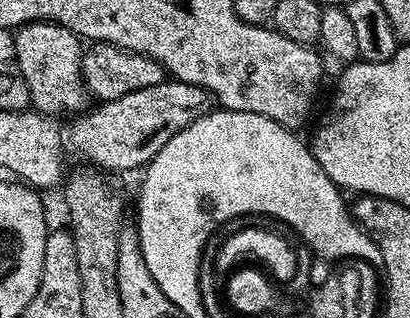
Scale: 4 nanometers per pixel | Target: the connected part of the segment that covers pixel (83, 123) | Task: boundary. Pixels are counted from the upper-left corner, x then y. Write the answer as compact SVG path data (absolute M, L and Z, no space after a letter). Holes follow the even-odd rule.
M165 80L150 88L130 92L112 102L101 101L87 112L71 119L68 138L85 158L85 163L109 172L147 167L152 157L182 128L206 116L214 106L208 91L194 84ZM140 166L140 167L139 167Z

